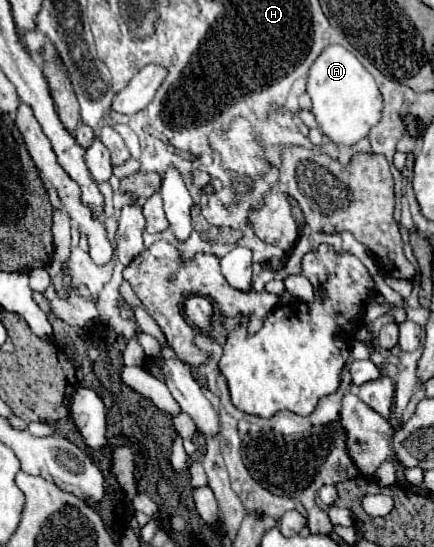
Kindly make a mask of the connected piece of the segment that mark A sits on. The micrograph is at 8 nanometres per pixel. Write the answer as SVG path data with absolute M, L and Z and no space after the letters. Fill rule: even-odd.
M331 44L315 60L309 70L307 94L313 100L313 114L323 134L337 146L353 146L369 136L369 130L379 124L383 98L375 84L375 78L363 68L363 64L341 44Z

